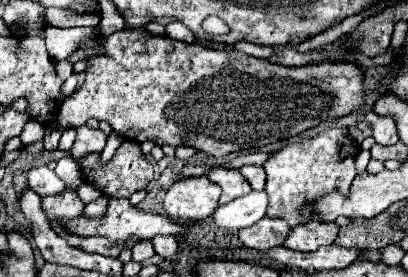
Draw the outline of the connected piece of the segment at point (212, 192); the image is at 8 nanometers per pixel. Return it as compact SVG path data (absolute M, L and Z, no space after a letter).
M207 176L177 180L165 196L165 212L175 220L203 220L209 218L219 206L221 188Z

